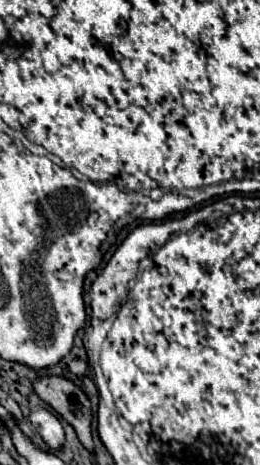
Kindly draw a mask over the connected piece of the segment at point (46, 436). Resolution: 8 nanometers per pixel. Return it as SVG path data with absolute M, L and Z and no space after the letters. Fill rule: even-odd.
M37 409L29 415L29 421L33 423L39 437L45 441L49 449L61 449L65 443L65 433L55 415L51 415L47 409Z

